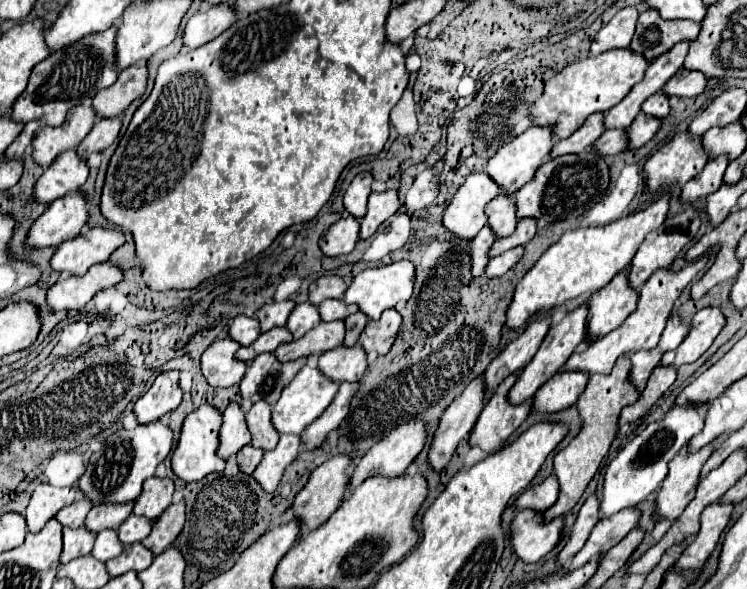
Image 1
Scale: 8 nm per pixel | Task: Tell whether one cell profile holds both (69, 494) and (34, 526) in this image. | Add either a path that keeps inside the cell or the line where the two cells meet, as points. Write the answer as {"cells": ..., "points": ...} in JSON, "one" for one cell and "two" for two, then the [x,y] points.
{"cells":"one","points":[[49,506]]}

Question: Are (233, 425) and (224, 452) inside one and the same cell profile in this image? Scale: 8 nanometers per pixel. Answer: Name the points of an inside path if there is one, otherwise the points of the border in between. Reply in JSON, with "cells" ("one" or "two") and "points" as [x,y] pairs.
{"cells":"one","points":[[231,439]]}

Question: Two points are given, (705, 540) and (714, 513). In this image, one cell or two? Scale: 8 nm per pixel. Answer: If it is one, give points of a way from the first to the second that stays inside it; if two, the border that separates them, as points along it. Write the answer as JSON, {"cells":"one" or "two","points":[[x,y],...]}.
{"cells":"one","points":[[705,537]]}

